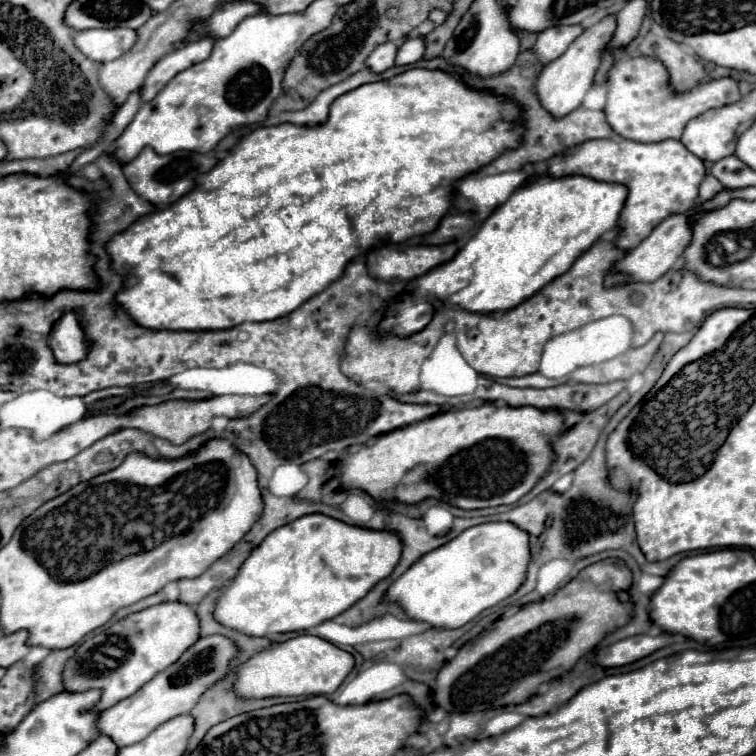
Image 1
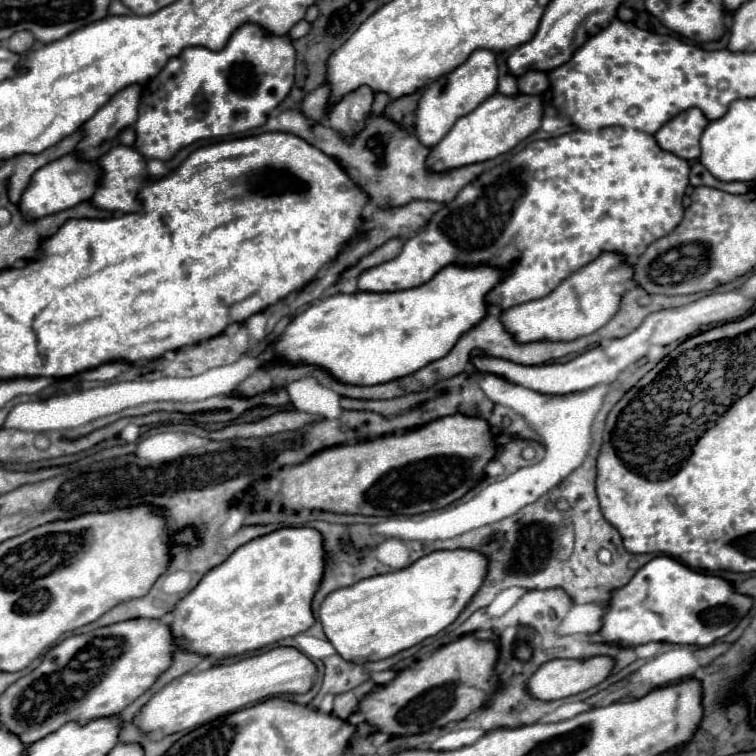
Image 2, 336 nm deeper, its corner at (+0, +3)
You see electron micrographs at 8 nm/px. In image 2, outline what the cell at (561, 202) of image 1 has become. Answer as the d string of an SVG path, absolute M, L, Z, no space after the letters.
M447 265L443 267L431 281L395 293L339 293L333 297L325 297L319 303L313 303L299 315L295 315L285 331L275 339L277 357L289 363L309 363L319 365L329 371L341 383L351 385L379 385L409 373L419 371L421 367L445 357L451 351L451 345L459 341L463 333L479 325L487 315L487 293L499 285L505 277L505 271L493 265L477 265L477 267L459 267Z

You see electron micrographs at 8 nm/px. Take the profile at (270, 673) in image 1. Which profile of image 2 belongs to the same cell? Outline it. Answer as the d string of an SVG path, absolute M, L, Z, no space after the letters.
M275 647L271 651L241 659L231 665L215 665L199 673L185 673L177 677L151 697L151 701L139 711L135 723L145 733L161 729L169 735L183 729L195 729L213 721L215 717L235 713L249 703L259 703L267 697L277 697L283 693L307 693L313 687L315 673L317 665L299 649Z

